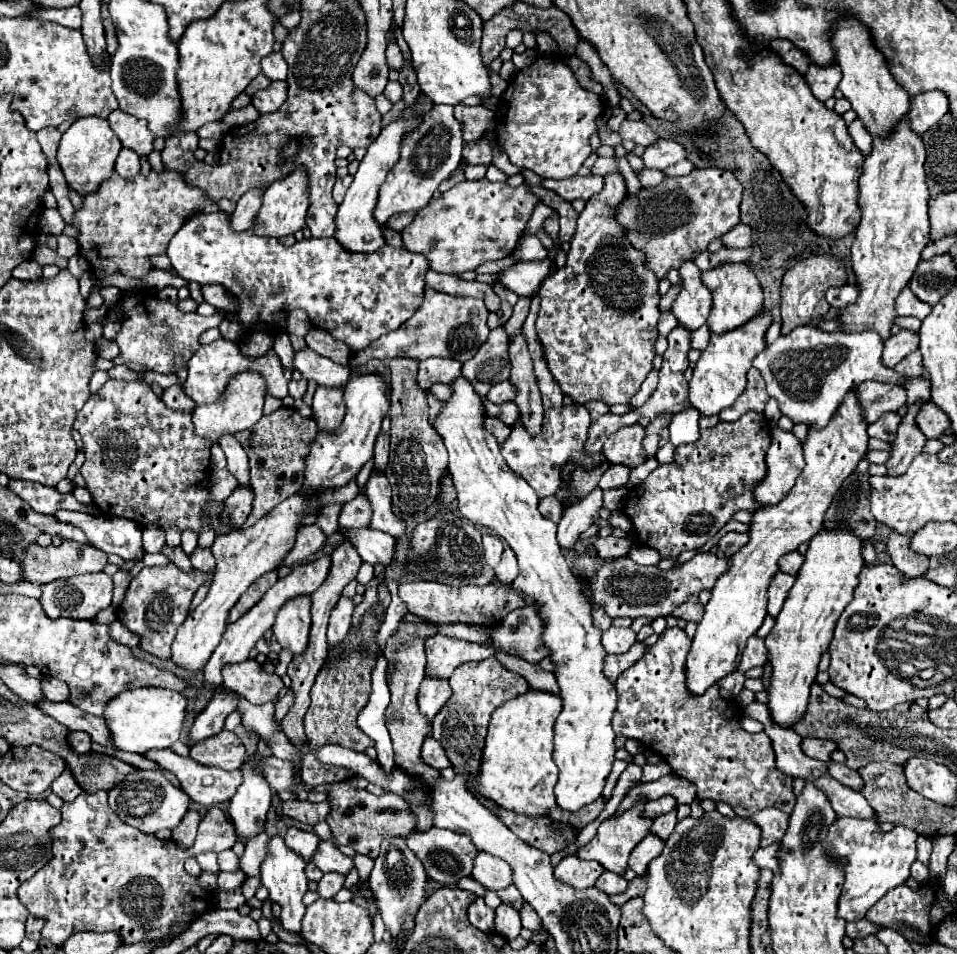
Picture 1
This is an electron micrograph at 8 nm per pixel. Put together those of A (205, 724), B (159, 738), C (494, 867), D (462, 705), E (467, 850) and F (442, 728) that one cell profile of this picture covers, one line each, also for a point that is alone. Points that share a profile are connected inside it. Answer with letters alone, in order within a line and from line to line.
A
B
C
D F
E

